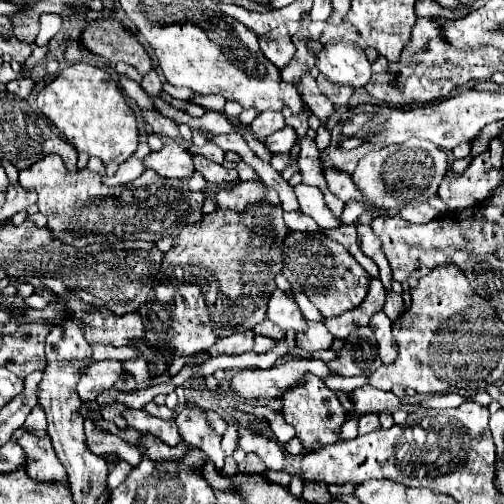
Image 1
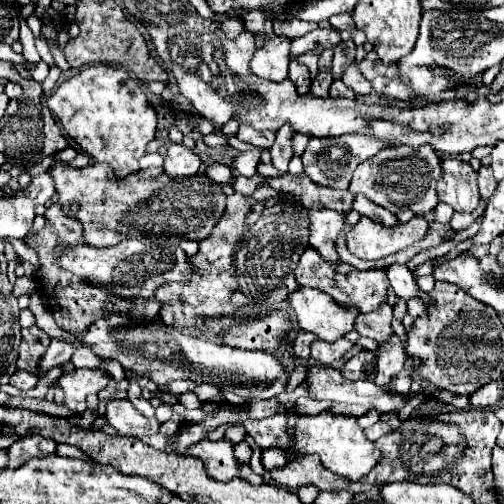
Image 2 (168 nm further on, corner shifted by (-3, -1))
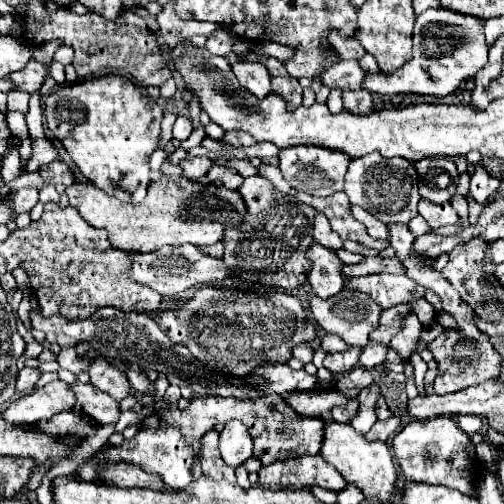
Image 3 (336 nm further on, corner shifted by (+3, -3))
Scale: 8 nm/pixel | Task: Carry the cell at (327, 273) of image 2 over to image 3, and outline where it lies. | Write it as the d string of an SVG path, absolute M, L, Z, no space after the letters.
M372 274L362 278L352 278L346 286L366 292L382 308L392 308L400 302L412 302L426 294L424 286L418 286L406 274Z

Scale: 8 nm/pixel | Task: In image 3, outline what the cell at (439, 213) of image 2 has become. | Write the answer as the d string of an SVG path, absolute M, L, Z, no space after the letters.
M420 200L418 214L428 222L430 230L438 230L442 226L458 222L458 214L450 204L432 204L428 200Z

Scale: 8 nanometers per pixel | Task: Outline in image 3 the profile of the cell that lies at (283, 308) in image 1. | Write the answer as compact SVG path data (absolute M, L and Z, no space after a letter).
M348 288L328 300L310 296L308 306L310 306L312 318L316 320L316 324L320 328L324 328L328 334L338 334L346 344L358 346L358 348L366 346L370 332L374 328L378 328L378 320L380 320L380 312L382 312L382 308L378 308L378 304L374 304L374 300L370 300L370 296L366 296L364 292L358 292L358 290L348 290Z

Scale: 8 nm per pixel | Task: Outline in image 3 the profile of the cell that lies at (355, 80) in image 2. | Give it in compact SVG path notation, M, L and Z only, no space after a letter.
M346 90L342 94L344 98L344 108L350 114L370 114L374 112L374 102L372 102L372 94L366 90Z

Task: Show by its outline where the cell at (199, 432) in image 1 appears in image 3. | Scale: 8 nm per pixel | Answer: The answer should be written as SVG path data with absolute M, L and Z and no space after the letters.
M210 430L206 436L202 436L198 464L200 464L200 472L204 476L210 476L214 480L228 480L232 484L236 482L234 468L224 464L224 460L220 458L220 452L218 452L218 432L216 430Z

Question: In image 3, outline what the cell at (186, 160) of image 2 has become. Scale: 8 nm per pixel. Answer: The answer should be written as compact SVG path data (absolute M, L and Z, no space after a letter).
M192 158L192 160L182 160L180 166L182 166L186 178L198 182L212 168L212 160L210 158Z

